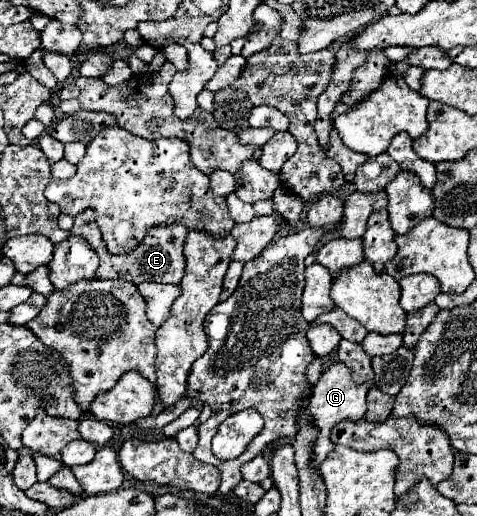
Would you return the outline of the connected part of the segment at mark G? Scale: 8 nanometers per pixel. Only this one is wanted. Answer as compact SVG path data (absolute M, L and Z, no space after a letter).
M336 362L322 372L320 380L316 382L316 386L312 390L310 406L308 406L308 412L314 418L314 426L318 428L318 440L314 444L314 468L320 466L320 462L326 458L326 454L334 448L334 444L330 440L332 426L336 426L342 420L360 420L366 414L366 392L368 390L370 390L368 386L360 386L352 380L352 372L342 362Z

